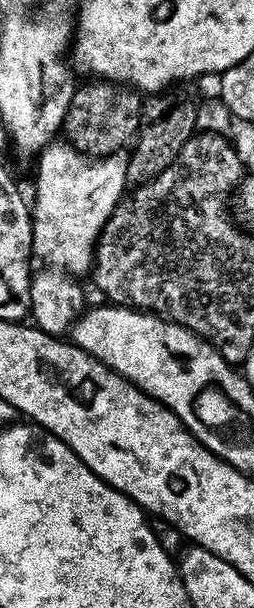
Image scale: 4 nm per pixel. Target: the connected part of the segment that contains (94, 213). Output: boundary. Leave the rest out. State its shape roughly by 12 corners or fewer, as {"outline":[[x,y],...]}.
{"outline":[[51,143],[32,197],[33,252],[89,274],[128,189],[125,152]]}

